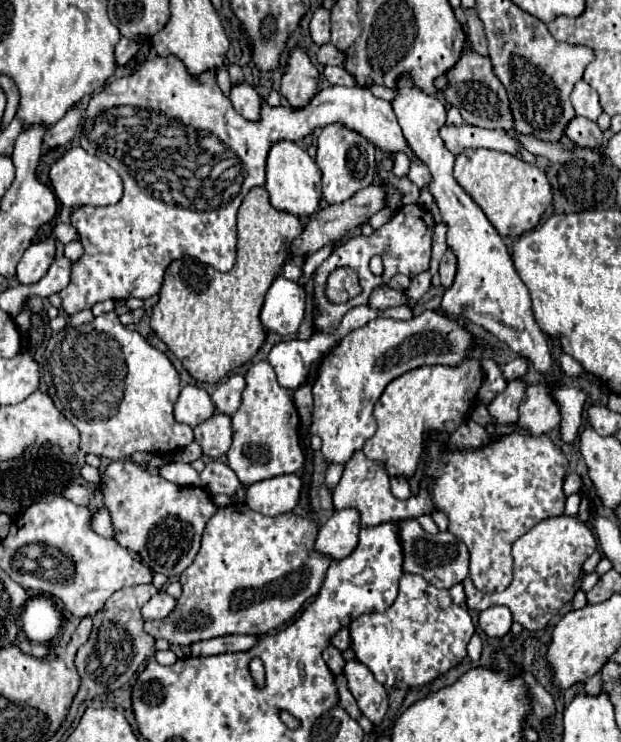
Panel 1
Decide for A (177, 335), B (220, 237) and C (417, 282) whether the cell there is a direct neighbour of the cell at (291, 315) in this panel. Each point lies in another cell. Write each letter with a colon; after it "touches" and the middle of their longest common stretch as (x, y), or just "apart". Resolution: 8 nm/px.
A: touches (262, 305)
B: apart
C: apart

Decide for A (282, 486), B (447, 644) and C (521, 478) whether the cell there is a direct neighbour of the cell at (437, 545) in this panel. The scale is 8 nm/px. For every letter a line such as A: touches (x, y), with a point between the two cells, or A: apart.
A: apart
B: touches (426, 580)
C: touches (466, 548)

